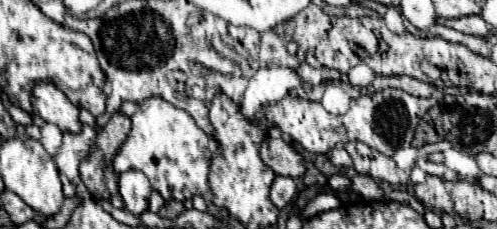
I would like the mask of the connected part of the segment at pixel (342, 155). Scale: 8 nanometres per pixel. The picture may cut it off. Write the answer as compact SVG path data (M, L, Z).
M341 144L331 150L331 162L333 162L335 166L343 166L343 168L351 168L351 166L353 166L347 150L345 150Z

